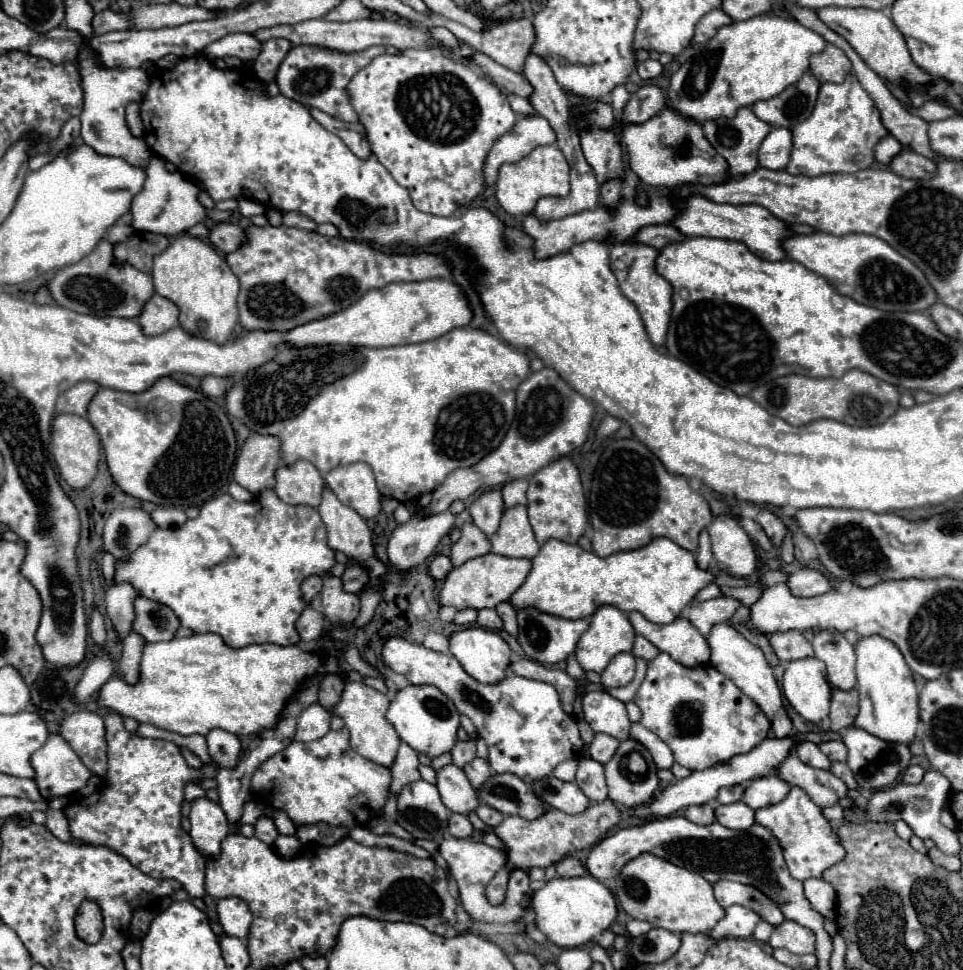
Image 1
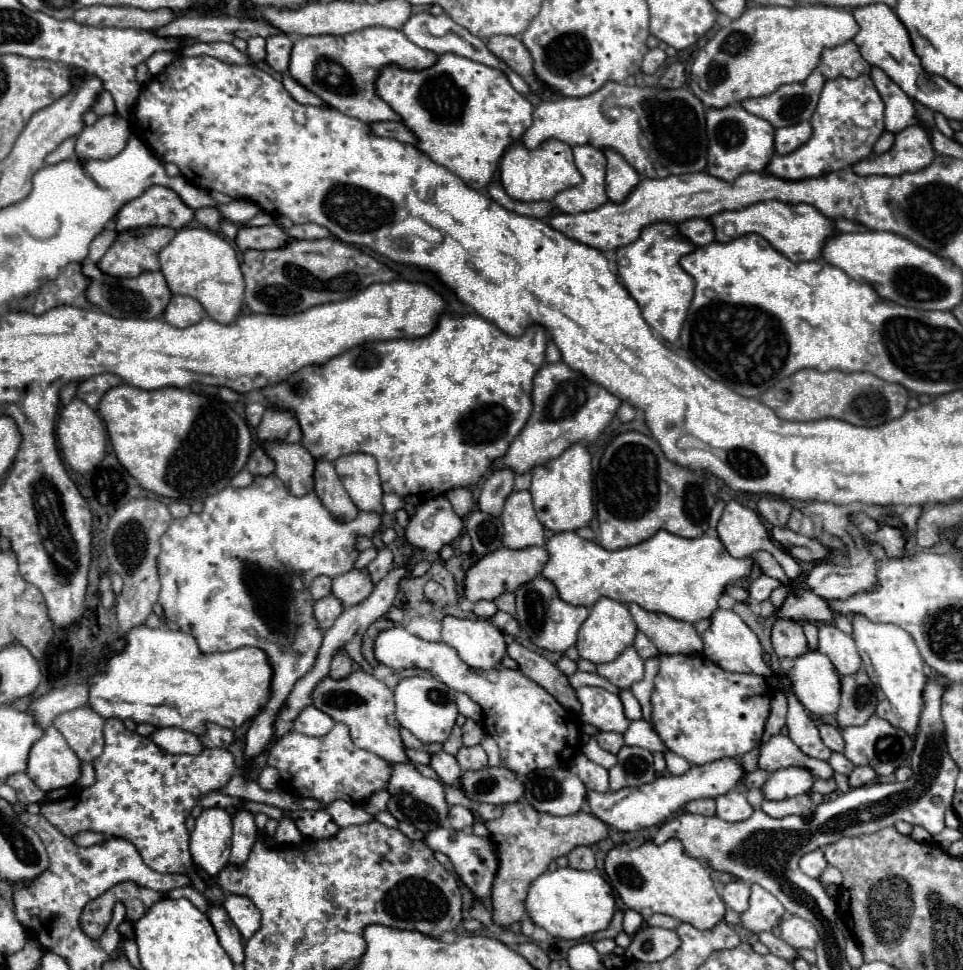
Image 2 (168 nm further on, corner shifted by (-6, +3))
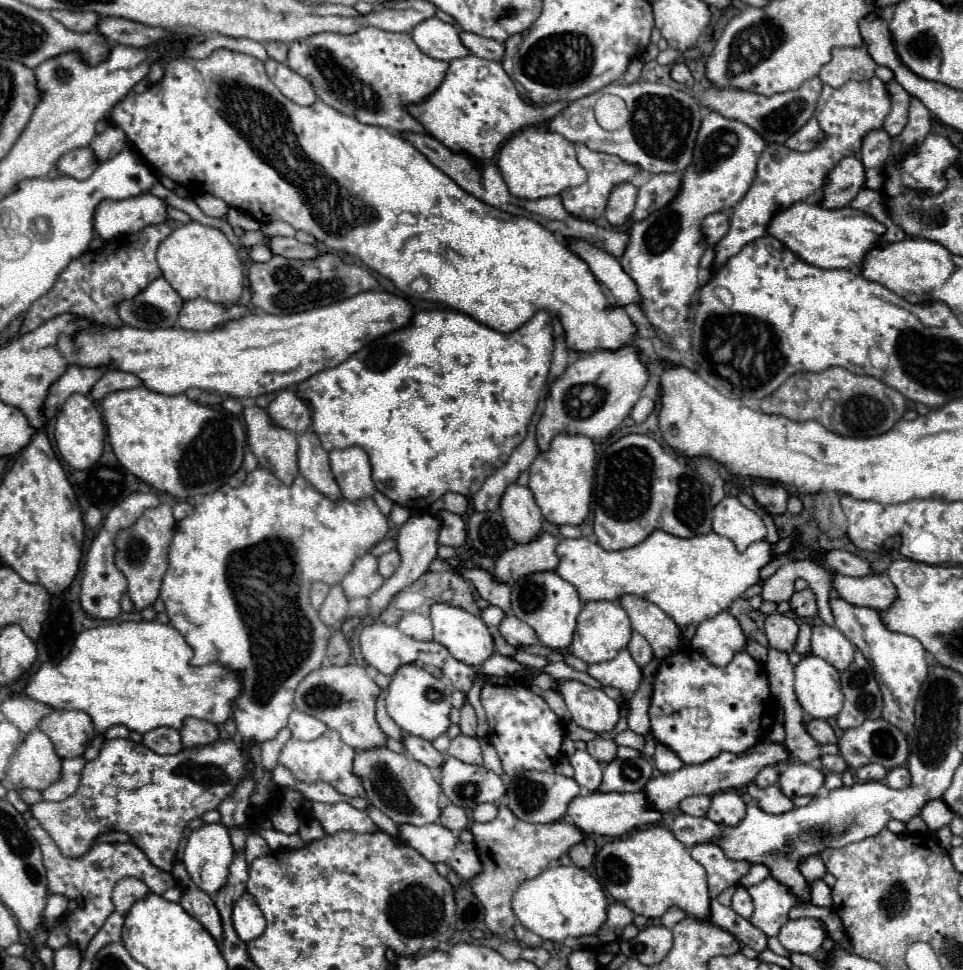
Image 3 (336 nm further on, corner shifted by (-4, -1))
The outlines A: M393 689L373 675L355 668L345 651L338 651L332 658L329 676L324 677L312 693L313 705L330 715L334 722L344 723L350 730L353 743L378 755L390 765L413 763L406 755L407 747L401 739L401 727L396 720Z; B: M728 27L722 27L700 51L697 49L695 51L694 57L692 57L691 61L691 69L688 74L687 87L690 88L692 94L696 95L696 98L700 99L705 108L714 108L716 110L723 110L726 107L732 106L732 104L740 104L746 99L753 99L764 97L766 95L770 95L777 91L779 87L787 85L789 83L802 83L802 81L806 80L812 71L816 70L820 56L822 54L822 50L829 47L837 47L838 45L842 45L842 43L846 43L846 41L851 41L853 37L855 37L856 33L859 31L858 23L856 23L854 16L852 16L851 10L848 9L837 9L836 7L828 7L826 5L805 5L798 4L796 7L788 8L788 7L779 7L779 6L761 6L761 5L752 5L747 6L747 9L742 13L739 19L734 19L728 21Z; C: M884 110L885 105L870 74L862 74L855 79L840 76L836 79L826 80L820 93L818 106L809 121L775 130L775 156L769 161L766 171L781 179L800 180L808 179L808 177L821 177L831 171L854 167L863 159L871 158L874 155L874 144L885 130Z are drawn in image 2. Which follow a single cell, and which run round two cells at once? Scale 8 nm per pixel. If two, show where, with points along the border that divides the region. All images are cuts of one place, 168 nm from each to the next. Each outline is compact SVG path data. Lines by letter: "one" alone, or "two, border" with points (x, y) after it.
A: two, border (355, 668), (344, 678), (334, 679), (328, 676)
B: one
C: two, border (809, 121), (811, 126), (809, 137), (790, 152), (775, 156)

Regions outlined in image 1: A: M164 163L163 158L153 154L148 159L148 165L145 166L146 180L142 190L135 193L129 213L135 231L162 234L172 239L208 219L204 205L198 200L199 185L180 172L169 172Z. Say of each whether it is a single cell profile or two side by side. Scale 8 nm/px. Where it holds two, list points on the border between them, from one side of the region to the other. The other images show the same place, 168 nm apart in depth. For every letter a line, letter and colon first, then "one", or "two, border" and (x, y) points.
A: one

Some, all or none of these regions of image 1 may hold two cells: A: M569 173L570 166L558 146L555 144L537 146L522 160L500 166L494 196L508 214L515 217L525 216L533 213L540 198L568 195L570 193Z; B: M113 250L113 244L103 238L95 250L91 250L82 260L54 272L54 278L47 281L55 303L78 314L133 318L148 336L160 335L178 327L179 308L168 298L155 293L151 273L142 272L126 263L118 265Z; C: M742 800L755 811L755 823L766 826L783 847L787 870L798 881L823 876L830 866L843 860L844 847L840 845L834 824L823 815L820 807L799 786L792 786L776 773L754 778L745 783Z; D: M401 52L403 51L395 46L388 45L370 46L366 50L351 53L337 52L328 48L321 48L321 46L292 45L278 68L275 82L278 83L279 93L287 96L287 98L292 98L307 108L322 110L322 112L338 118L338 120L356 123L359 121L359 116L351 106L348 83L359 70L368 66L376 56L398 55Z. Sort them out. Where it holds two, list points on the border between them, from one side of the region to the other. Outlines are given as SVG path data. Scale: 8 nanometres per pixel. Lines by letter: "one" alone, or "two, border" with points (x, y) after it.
A: one
B: two, border (154, 292), (143, 306), (142, 311), (134, 318)
C: two, border (793, 786), (776, 803), (759, 807), (755, 811)
D: one

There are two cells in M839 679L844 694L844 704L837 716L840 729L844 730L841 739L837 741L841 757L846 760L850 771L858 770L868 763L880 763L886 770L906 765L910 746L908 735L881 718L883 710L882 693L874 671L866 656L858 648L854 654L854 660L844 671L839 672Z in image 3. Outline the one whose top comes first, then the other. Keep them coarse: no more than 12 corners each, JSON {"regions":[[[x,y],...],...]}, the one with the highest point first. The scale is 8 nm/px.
{"regions":[[[858,648],[839,672],[840,729],[881,718],[883,695]],[[866,719],[837,741],[850,771],[906,765],[908,735]]]}

